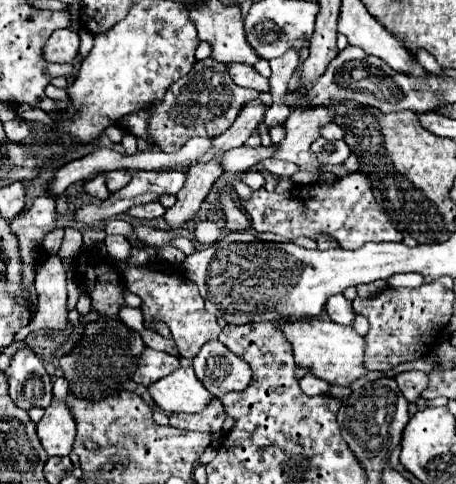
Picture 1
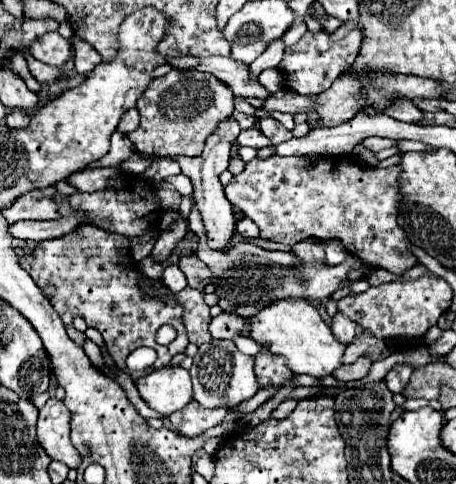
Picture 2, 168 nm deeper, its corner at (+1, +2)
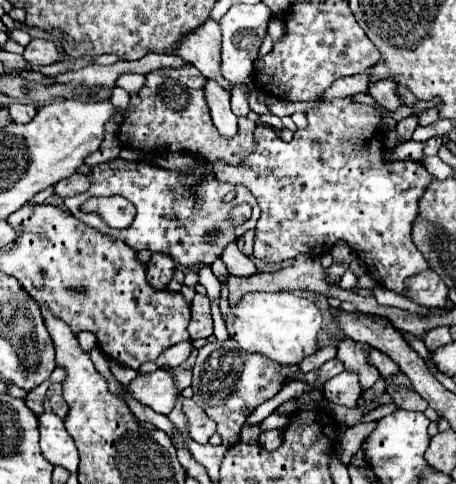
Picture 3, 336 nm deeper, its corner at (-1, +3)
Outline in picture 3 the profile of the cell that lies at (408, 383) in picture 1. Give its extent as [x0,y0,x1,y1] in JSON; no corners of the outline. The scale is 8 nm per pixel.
[368,348,400,378]

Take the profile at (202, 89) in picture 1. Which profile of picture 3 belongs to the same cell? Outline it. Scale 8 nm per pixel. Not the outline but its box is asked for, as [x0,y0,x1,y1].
[118,64,256,164]

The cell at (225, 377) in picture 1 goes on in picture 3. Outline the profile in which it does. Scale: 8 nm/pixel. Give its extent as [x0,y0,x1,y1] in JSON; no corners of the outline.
[194,340,284,446]

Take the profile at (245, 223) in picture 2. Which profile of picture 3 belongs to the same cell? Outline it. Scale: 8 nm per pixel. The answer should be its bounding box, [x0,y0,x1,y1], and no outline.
[238,230,254,256]

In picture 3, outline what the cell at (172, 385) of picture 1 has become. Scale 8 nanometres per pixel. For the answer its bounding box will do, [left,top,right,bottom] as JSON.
[126,368,176,414]

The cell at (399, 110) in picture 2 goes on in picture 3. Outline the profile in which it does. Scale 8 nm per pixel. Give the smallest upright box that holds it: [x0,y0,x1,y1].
[368,80,402,112]

